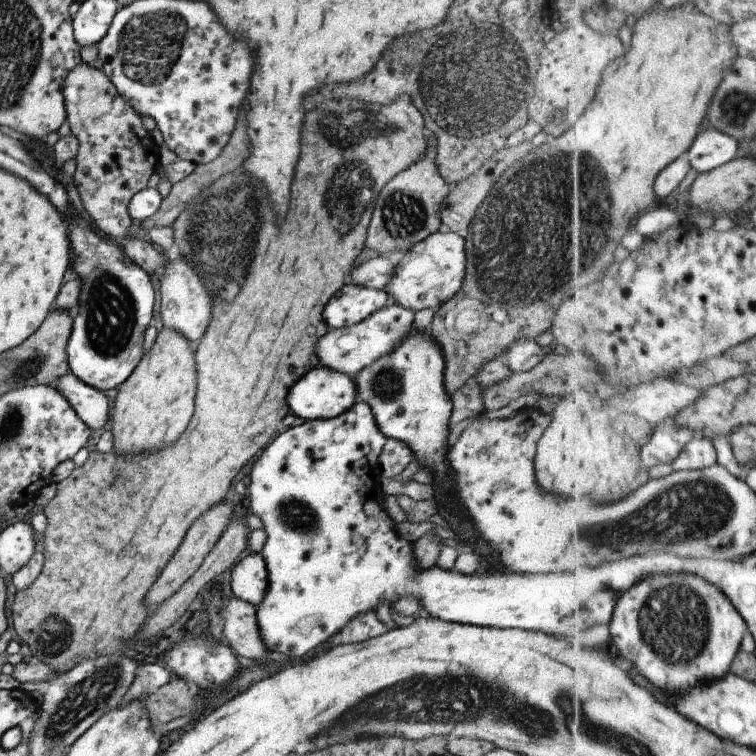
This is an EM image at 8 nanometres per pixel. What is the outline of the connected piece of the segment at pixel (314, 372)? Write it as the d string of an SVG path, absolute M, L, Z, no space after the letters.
M318 365L308 371L298 382L288 390L288 408L290 413L304 420L329 419L340 416L347 411L357 398L357 388L354 380L347 374Z

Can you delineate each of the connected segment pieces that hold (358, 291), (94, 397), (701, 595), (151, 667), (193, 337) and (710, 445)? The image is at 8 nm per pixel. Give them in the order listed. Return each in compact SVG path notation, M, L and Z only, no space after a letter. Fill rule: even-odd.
M344 286L324 308L324 320L329 328L352 326L367 319L373 312L385 306L391 298L384 289L363 286Z
M72 372L49 385L56 387L68 399L76 414L90 428L102 428L108 422L108 398L98 389L79 381Z
M698 573L647 576L647 579L635 584L618 601L612 634L622 654L632 660L638 670L658 688L664 686L668 692L691 691L691 688L699 687L699 684L723 679L731 672L748 634L749 624L742 614L732 604L727 592L712 581L703 579Z
M162 662L142 664L142 666L139 666L138 673L128 692L124 694L120 707L126 706L136 697L156 692L162 686L168 684L172 678L174 678L172 672Z
M184 257L178 260L169 260L165 268L160 272L160 310L163 326L171 328L184 335L192 344L196 344L202 334L206 332L206 326L210 322L210 294L206 292L202 280L196 276L196 272L184 262Z
M696 436L675 460L673 466L676 471L693 471L696 469L707 469L718 463L718 450L716 450L712 439Z

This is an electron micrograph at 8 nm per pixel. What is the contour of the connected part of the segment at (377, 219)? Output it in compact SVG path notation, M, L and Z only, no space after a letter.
M433 153L422 155L416 163L400 171L382 188L368 228L368 248L376 252L406 252L416 243L438 231L441 223L441 204L451 191L452 185L442 178L435 160L436 156Z

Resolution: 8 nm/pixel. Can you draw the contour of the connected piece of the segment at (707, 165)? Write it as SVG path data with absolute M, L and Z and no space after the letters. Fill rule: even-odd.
M711 125L696 137L687 156L698 172L705 173L737 159L740 148L737 138Z

